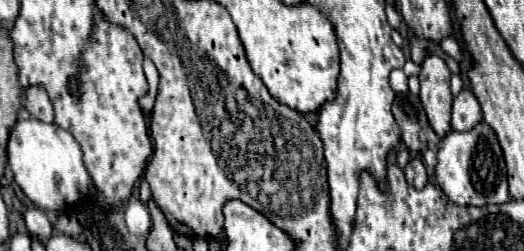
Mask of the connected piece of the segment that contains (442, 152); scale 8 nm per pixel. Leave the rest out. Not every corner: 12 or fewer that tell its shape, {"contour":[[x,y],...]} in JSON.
{"contour":[[490,124],[448,132],[436,182],[450,202],[508,202]]}

